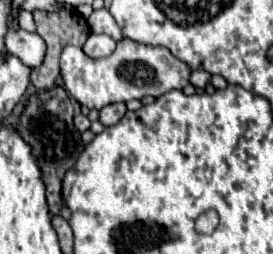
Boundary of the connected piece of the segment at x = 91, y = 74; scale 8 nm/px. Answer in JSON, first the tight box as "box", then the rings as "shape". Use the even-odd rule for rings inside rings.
{"box":[60,37,190,109],"shape":[[[122,37],[116,51],[104,59],[90,59],[78,47],[64,47],[60,57],[60,71],[66,91],[88,109],[102,109],[110,103],[126,103],[146,95],[162,97],[172,89],[182,89],[190,83],[190,67],[176,59],[166,47],[152,47]]]}

